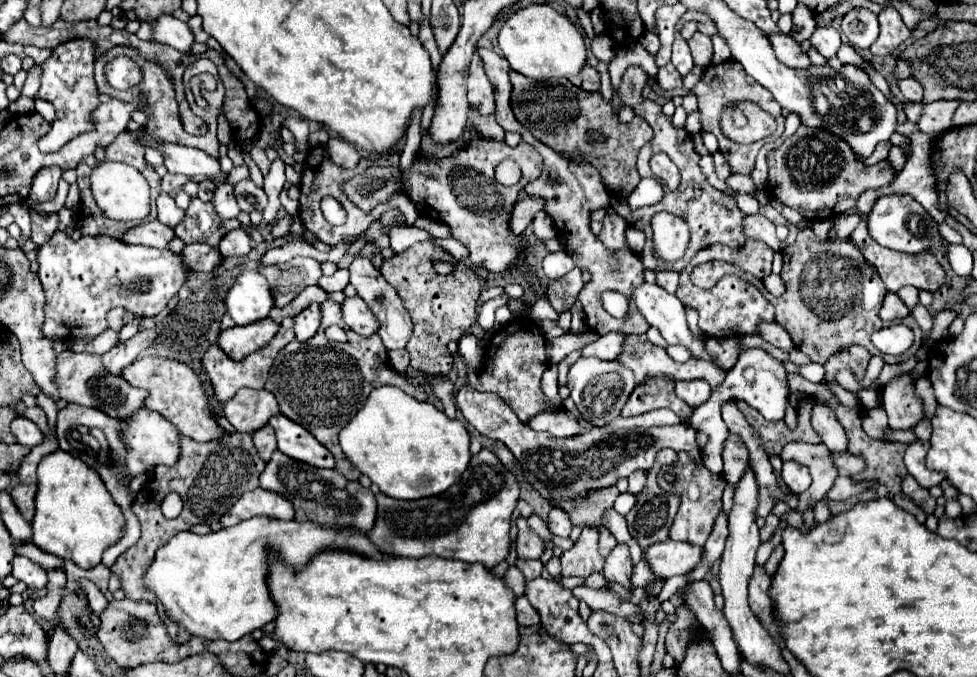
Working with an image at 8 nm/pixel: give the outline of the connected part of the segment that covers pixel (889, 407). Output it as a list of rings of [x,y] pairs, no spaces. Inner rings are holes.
[[[907,374],[883,388],[883,410],[889,416],[891,430],[911,430],[923,418],[921,400],[915,396],[915,384]]]

